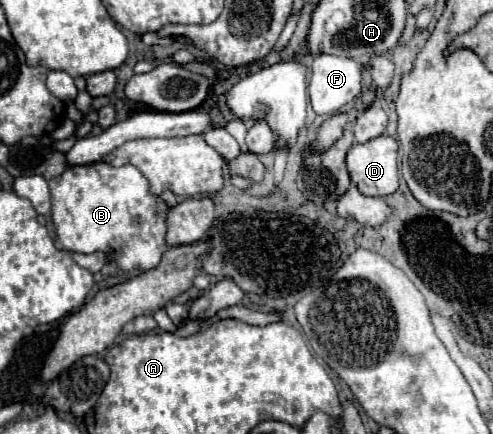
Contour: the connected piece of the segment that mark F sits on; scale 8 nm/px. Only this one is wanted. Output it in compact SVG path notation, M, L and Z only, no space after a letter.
M317 55L309 81L311 107L317 115L337 113L343 105L353 103L361 91L361 69L365 63L335 55Z

